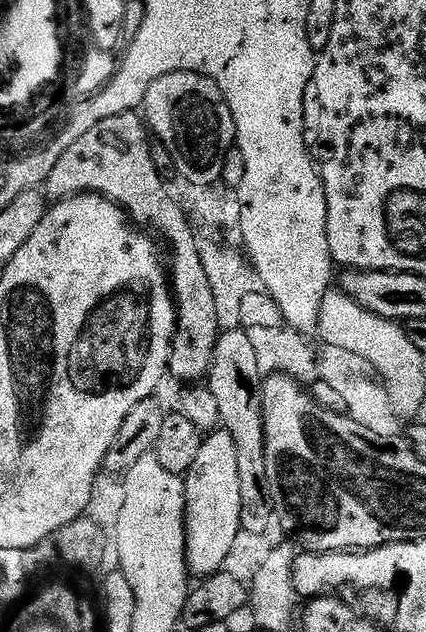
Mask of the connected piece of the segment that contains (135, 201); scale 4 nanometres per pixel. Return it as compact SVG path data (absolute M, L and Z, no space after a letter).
M137 112L112 115L104 123L96 123L80 140L72 143L64 155L60 155L52 175L48 175L44 193L50 199L65 199L83 191L97 193L115 201L126 210L131 222L151 221L166 236L174 254L168 257L168 280L172 286L174 307L178 311L178 326L170 344L169 376L182 383L202 383L210 376L213 351L220 330L216 319L216 298L212 295L212 283L200 263L199 238L190 230L191 218L181 204L170 198L167 182L156 173L149 155L151 134Z

